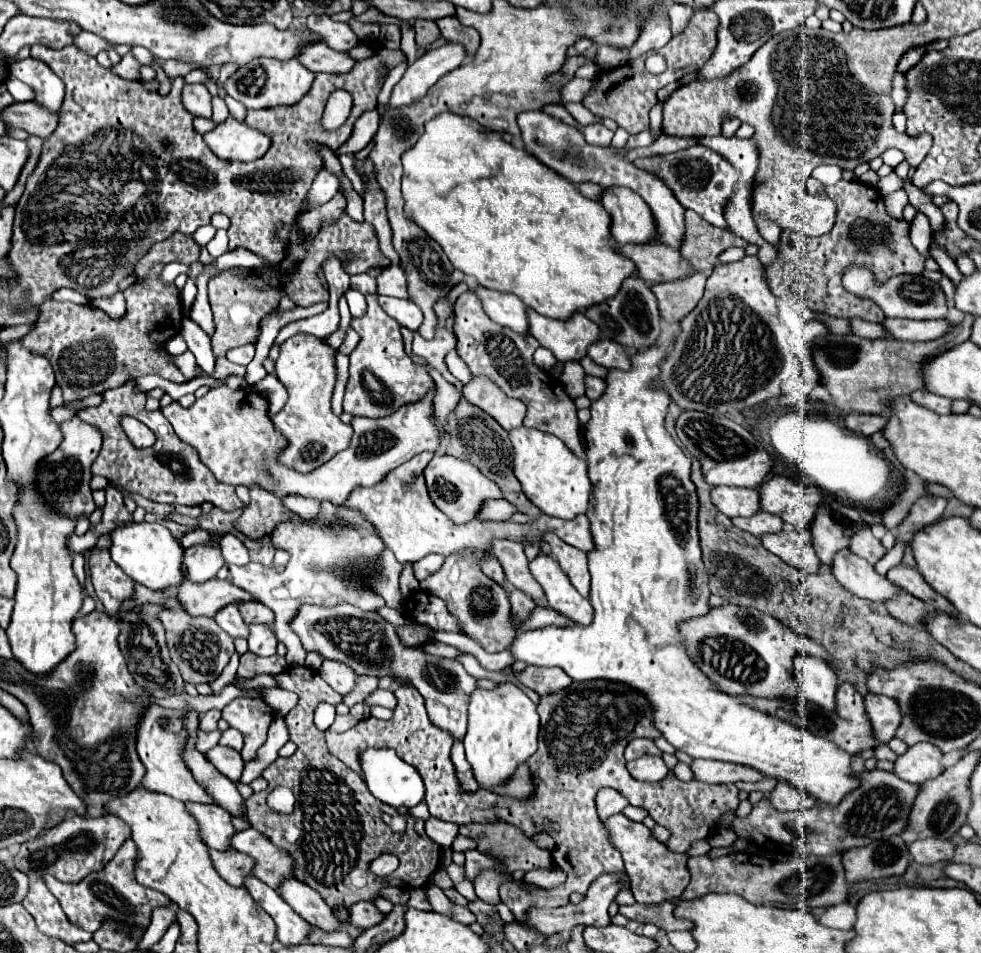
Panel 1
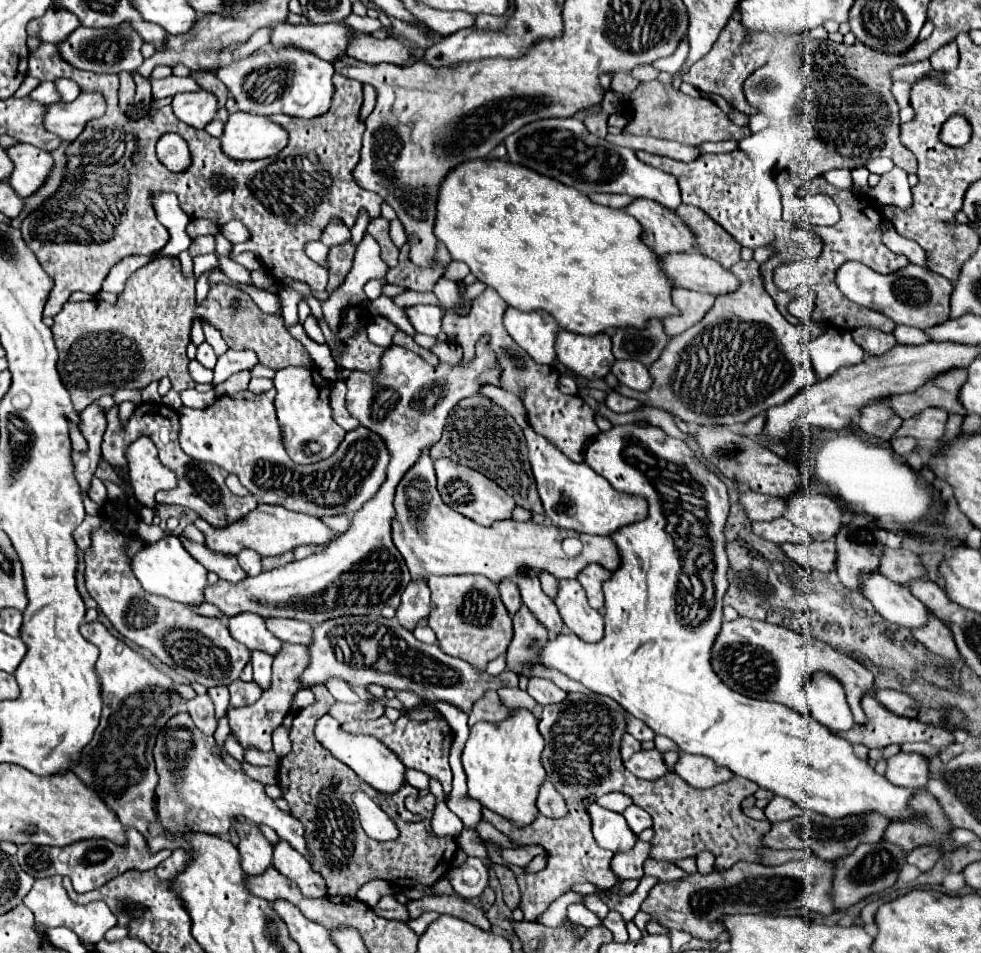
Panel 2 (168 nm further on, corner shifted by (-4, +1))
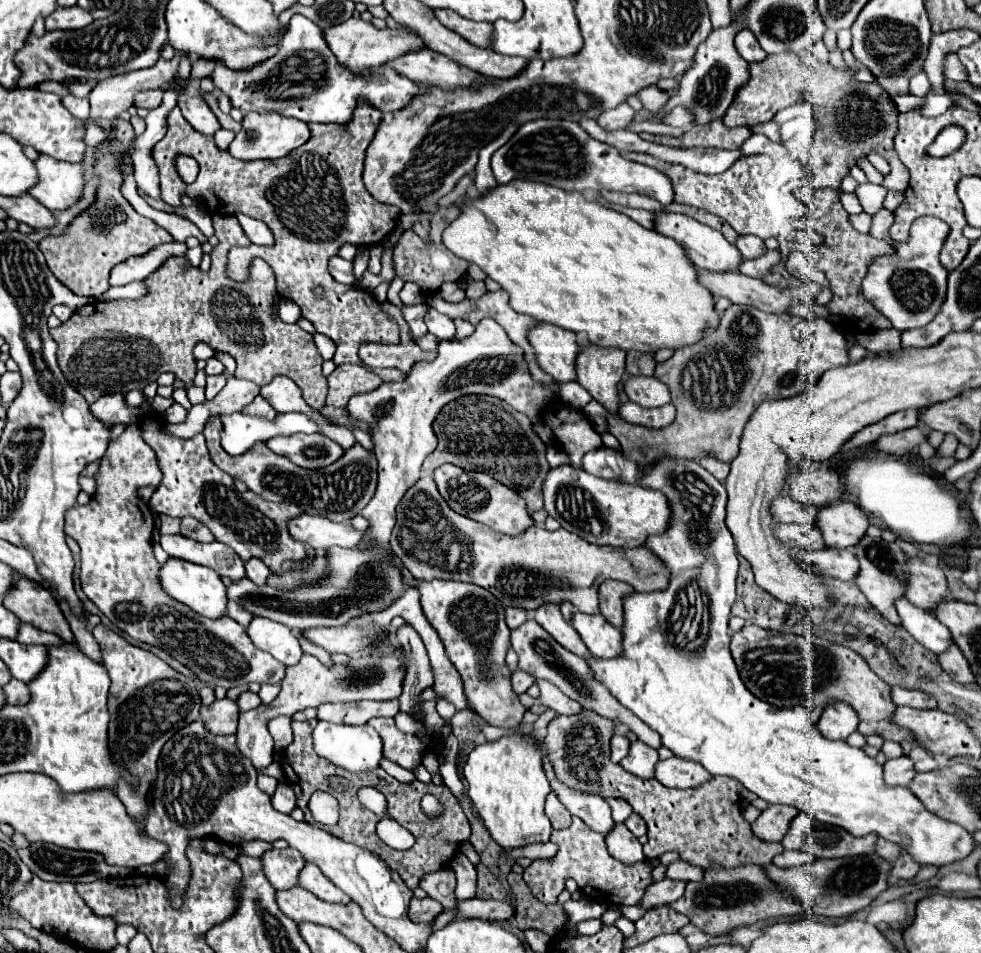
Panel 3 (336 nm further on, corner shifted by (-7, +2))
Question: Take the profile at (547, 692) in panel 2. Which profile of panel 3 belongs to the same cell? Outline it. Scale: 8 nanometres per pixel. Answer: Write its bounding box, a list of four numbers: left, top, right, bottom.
[536,680,582,716]

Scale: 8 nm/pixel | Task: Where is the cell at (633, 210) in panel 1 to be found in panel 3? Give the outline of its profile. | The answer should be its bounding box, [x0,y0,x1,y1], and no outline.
[656,212,742,272]

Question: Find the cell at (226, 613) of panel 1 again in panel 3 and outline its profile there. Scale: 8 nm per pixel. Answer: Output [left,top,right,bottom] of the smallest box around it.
[246,616,302,666]

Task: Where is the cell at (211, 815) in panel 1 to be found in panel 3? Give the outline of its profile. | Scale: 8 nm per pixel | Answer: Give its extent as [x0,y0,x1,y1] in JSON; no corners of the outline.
[262,848,306,890]

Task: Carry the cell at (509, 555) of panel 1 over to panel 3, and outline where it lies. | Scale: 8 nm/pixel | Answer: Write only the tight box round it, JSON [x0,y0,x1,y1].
[534,606,592,660]

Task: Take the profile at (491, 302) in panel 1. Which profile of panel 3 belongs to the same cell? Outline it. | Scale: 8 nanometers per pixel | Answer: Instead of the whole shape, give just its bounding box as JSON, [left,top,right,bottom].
[530,324,580,382]

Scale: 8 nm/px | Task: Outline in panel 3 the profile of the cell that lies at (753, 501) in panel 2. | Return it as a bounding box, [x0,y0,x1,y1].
[772,496,818,526]

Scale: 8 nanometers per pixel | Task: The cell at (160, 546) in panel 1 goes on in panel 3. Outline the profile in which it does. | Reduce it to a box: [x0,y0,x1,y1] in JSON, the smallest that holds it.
[160,558,228,618]

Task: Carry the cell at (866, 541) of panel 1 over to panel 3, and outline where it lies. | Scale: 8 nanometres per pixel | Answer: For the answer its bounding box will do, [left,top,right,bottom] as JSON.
[906,558,950,614]

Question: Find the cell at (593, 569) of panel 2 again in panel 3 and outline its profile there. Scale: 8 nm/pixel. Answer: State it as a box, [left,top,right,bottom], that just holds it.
[600,580,634,628]

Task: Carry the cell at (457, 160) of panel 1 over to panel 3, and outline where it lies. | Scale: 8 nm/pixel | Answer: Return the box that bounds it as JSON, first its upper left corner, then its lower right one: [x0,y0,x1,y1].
[442,182,720,354]

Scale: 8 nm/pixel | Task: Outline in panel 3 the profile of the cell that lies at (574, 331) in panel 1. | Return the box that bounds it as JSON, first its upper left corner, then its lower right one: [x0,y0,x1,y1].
[576,346,624,414]

